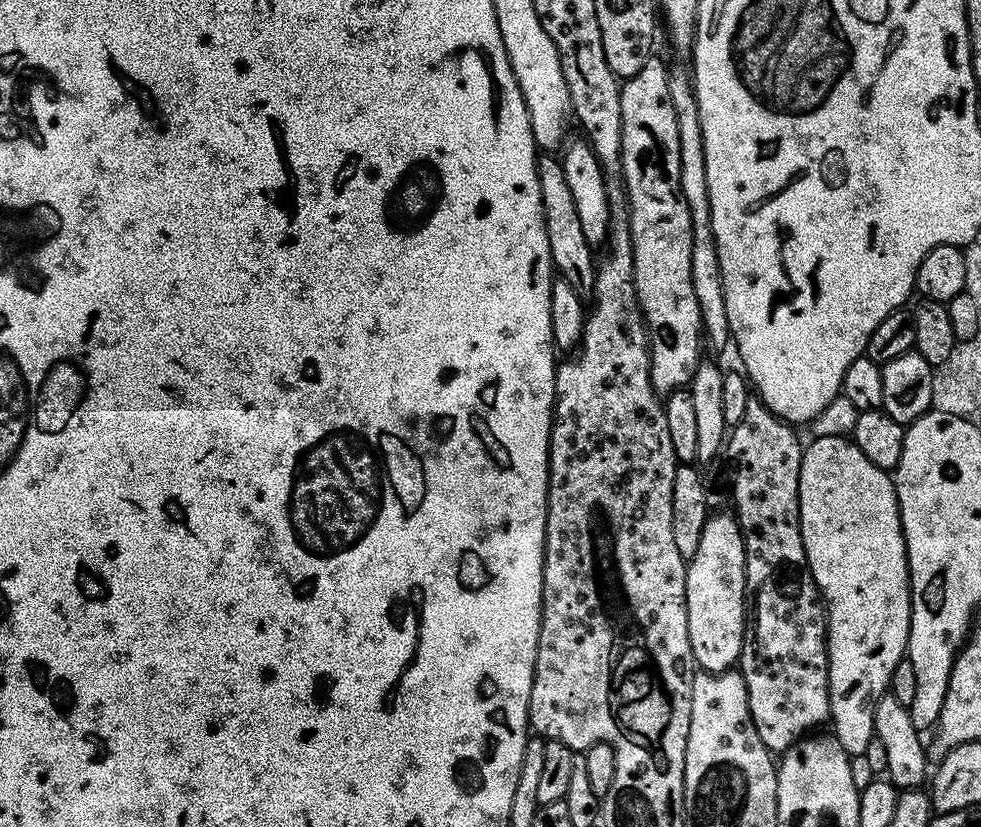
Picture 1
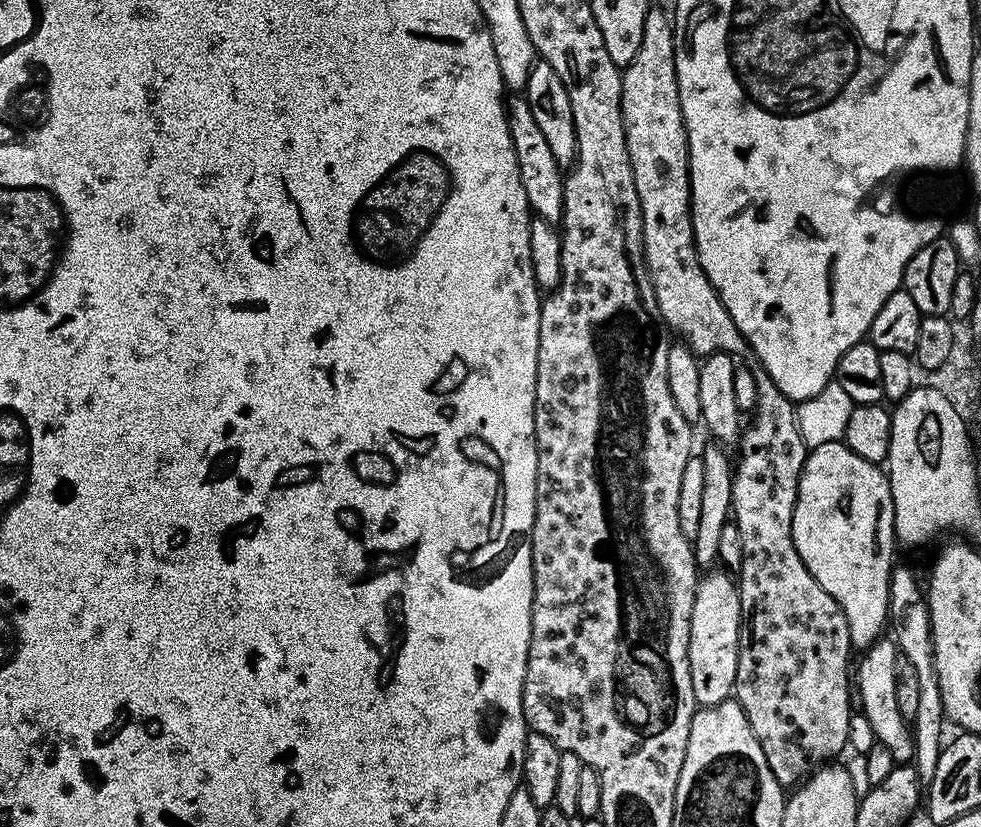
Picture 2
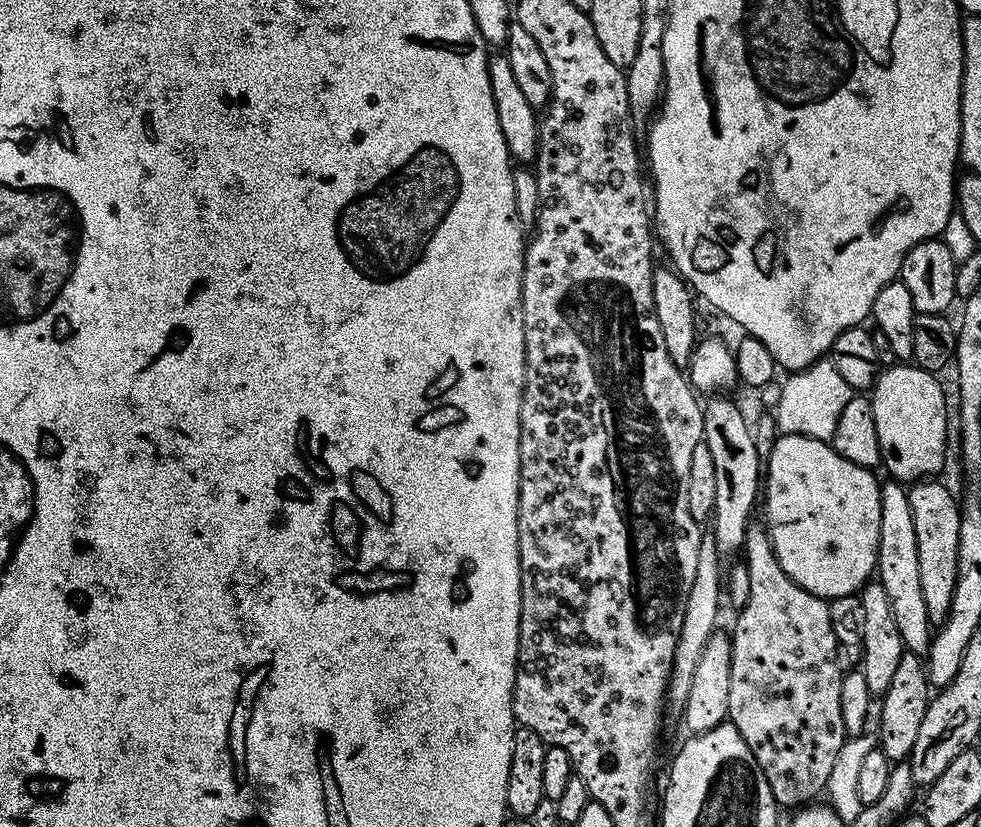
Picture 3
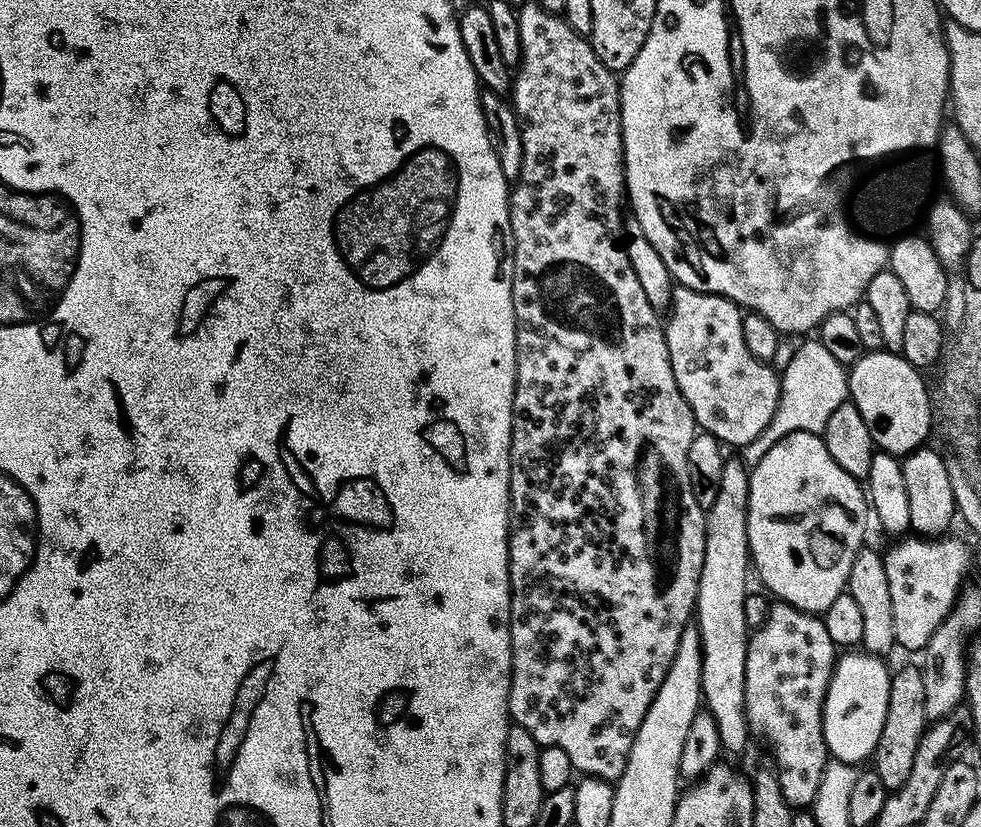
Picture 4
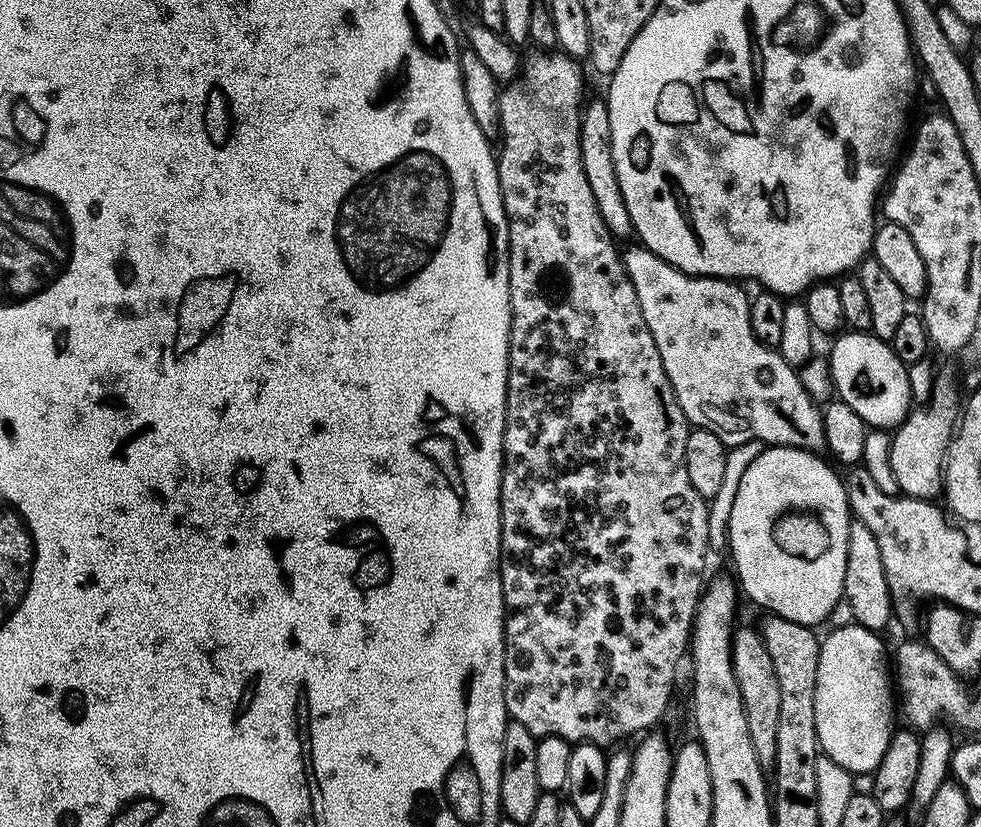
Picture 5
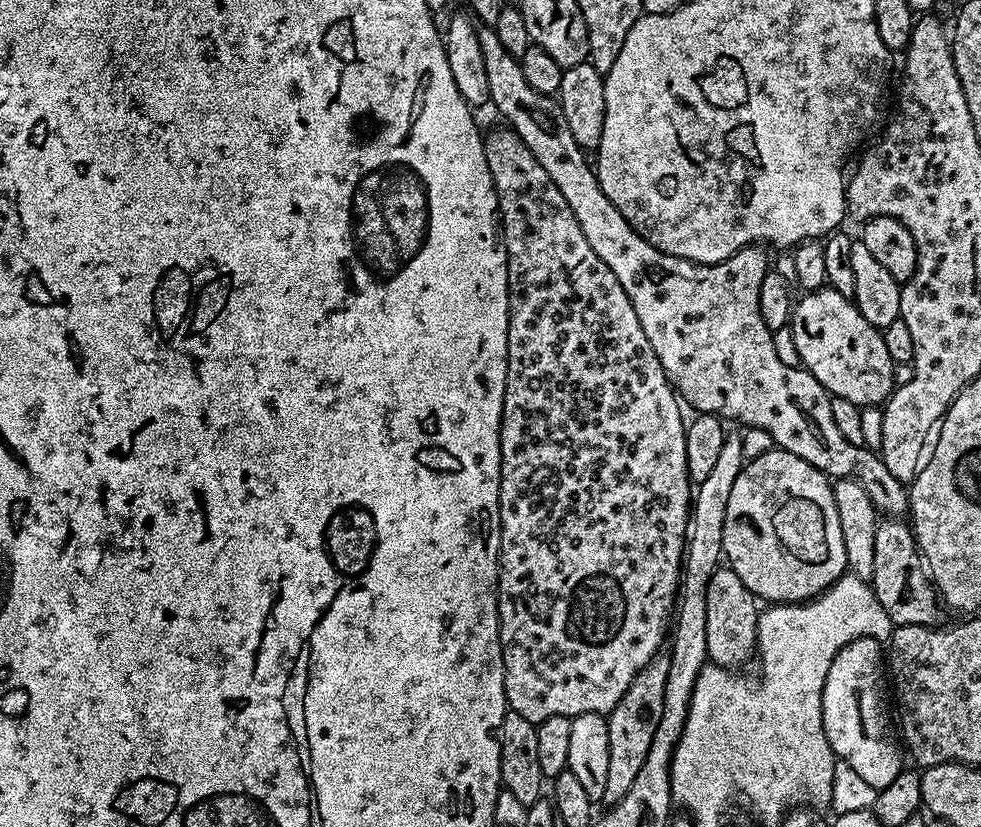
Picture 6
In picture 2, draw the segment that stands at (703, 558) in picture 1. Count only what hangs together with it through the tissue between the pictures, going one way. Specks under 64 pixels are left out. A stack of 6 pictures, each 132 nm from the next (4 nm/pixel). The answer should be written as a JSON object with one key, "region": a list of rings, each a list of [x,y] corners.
{"region":[[[721,571],[712,572],[697,583],[694,610],[690,617],[690,686],[694,686],[694,698],[700,706],[729,699],[733,695],[738,674],[740,590],[737,581],[727,571]]]}

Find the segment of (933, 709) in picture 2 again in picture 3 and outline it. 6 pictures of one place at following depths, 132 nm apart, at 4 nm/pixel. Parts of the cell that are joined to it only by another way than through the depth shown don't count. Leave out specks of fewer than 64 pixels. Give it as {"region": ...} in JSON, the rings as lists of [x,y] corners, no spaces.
{"region":[[[895,478],[885,479],[880,485],[880,545],[876,555],[876,572],[879,584],[886,590],[886,598],[890,598],[894,622],[898,622],[898,634],[905,649],[917,654],[927,653],[932,646],[934,625],[928,618],[926,602],[922,598],[922,581],[918,579],[918,534],[914,534],[914,514],[910,510],[908,488]]]}

